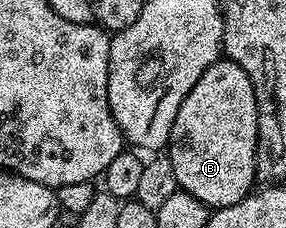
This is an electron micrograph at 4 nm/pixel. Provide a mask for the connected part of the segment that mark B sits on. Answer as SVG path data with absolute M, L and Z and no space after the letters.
M226 60L215 62L204 72L201 80L193 84L189 96L181 100L181 108L177 108L177 120L173 120L171 141L165 147L165 154L171 159L173 176L177 176L179 189L189 192L189 196L197 196L197 200L201 200L212 211L224 210L227 206L237 204L252 193L256 185L255 153L258 147L259 109L253 84L245 68Z

